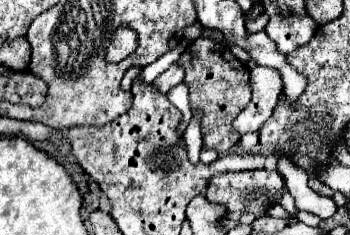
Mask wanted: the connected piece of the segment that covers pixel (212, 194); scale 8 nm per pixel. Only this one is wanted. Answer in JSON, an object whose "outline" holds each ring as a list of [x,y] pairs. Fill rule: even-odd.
{"outline":[[[254,170],[254,172],[228,172],[228,174],[216,174],[208,180],[206,198],[216,204],[224,204],[228,212],[252,212],[256,216],[264,216],[266,206],[280,202],[284,192],[284,180],[276,170]]]}

